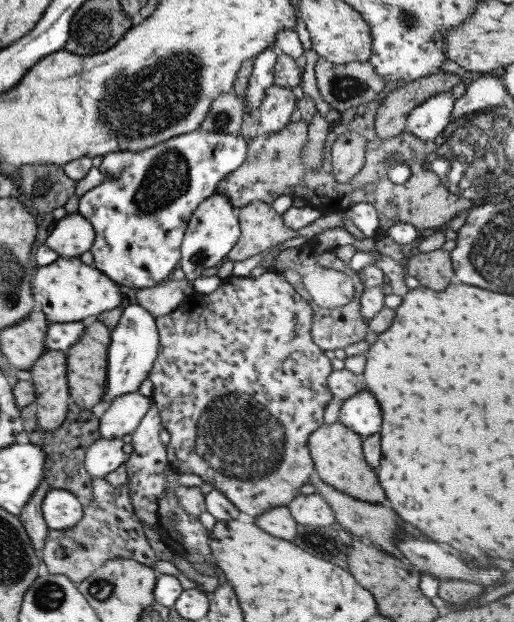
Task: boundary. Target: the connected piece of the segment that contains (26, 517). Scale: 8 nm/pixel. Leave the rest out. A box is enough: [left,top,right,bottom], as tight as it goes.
[18,480,52,553]

